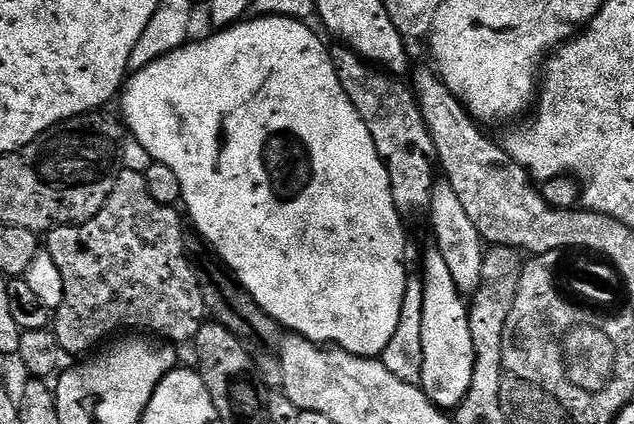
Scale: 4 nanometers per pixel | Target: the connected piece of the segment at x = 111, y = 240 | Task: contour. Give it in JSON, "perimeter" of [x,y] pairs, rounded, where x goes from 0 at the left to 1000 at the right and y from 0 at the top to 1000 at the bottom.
{"perimeter":[[[189,399],[178,453],[172,453],[172,472],[166,472],[153,509],[121,533],[90,533],[73,554],[71,590],[80,599],[101,663],[101,705],[84,741],[84,785],[101,837],[136,837],[158,814],[161,797],[186,778],[237,783],[246,800],[271,811],[306,809],[330,729],[322,677],[314,677],[314,656],[295,611],[295,580],[289,573],[290,517],[285,505],[282,517],[279,498],[276,486],[256,486],[235,462],[230,417],[221,403],[218,410],[213,401]]]}

